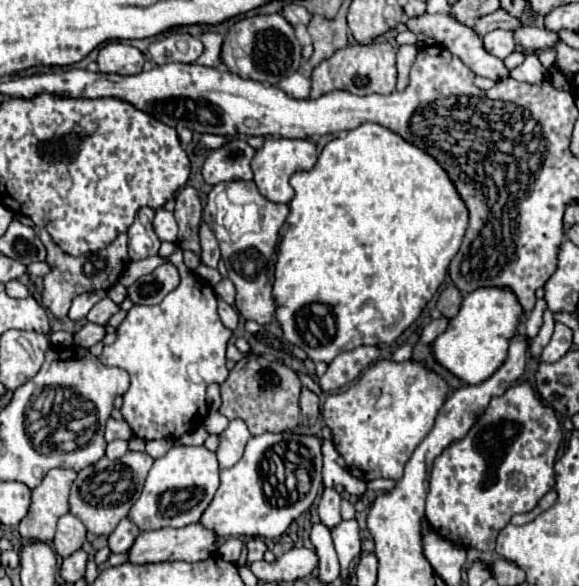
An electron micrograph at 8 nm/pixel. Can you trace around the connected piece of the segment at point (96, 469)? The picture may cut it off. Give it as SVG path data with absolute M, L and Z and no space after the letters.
M129 451L115 461L101 457L97 463L77 473L69 493L69 511L81 519L89 533L109 535L111 529L115 529L115 525L127 517L127 509L131 509L131 505L137 501L151 465L153 459L147 453Z

